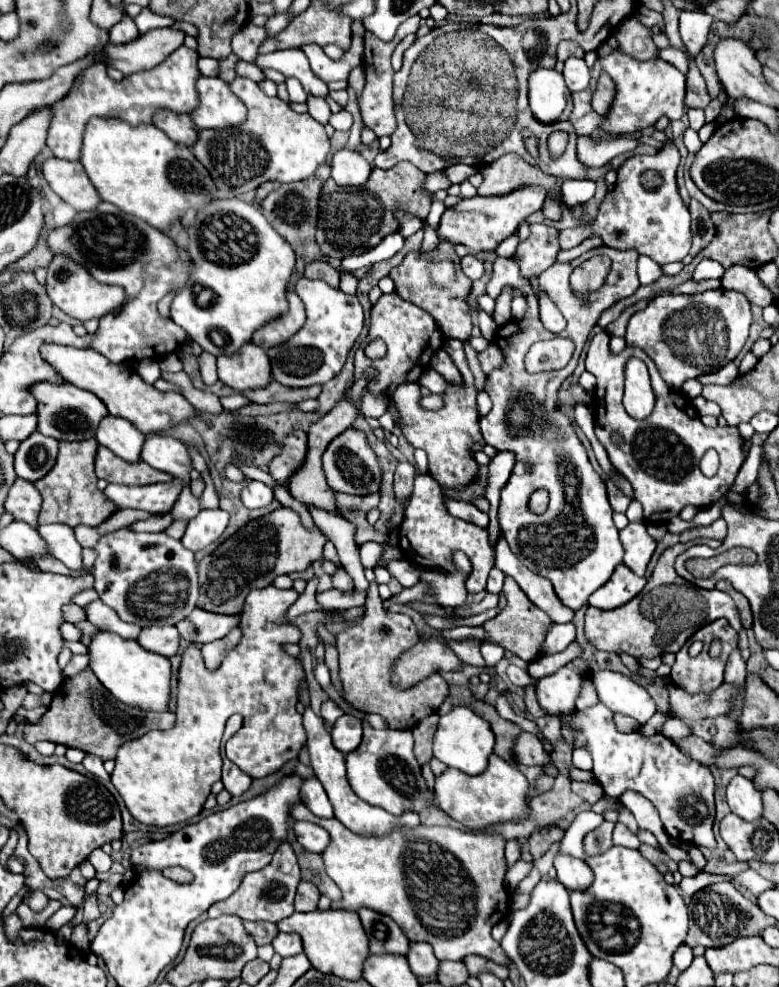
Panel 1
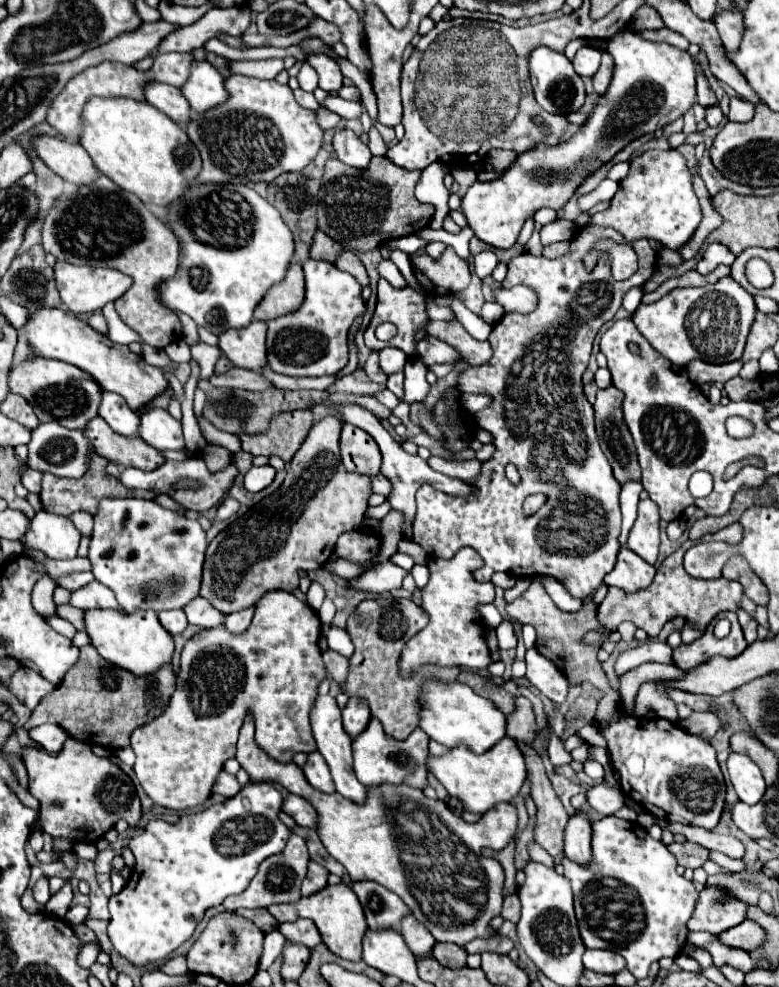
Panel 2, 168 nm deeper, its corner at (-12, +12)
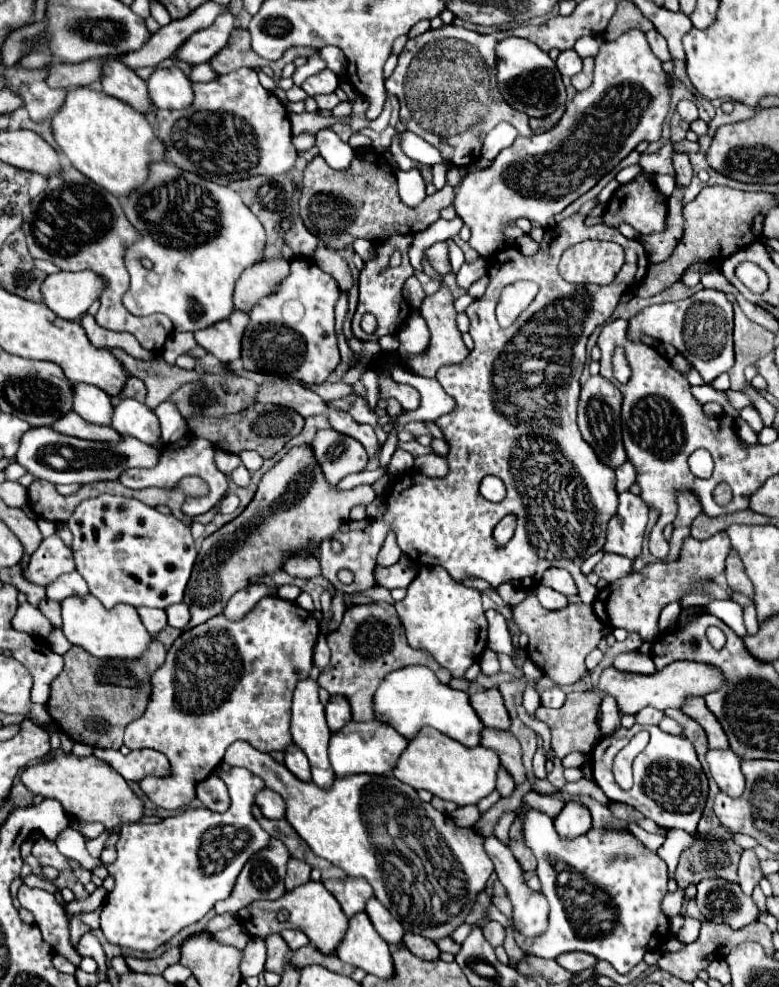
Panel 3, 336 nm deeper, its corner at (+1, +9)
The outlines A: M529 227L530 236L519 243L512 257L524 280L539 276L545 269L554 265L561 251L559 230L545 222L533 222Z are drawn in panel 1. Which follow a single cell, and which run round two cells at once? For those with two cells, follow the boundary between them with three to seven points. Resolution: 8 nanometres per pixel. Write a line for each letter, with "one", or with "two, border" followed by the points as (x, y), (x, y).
A: one

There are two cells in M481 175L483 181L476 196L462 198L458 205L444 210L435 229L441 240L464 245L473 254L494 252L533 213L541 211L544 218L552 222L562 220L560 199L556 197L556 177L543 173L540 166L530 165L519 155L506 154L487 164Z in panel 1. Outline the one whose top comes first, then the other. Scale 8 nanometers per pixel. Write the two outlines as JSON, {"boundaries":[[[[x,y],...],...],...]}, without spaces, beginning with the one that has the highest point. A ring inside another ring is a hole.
{"boundaries":[[[[506,154],[487,164],[481,175],[483,181],[477,188],[477,194],[485,197],[508,195],[524,186],[543,187],[547,194],[541,213],[552,222],[562,220],[560,199],[556,197],[556,177],[543,173],[540,166],[530,165],[519,155]]],[[[524,186],[508,195],[485,197],[477,194],[471,198],[462,198],[458,205],[444,210],[435,229],[436,234],[441,240],[464,245],[473,254],[494,252],[502,241],[517,231],[521,223],[541,210],[546,194],[543,187]]]]}

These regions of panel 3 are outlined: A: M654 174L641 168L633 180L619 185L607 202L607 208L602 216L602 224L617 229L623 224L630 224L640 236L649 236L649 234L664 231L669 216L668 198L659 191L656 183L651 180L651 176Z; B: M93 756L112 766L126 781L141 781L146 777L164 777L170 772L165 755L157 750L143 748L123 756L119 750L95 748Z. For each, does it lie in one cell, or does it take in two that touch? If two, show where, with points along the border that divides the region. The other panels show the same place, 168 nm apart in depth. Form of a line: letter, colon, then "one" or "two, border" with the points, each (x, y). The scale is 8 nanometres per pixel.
A: one
B: one

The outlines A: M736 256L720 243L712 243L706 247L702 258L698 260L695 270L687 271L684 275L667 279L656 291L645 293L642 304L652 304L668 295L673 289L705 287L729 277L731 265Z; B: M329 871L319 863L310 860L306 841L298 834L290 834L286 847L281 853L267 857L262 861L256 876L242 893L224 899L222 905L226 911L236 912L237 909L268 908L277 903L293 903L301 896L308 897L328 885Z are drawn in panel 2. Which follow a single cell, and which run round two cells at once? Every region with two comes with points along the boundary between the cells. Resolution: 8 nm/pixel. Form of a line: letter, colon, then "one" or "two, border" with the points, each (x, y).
A: two, border (730, 268), (727, 265), (720, 264), (706, 274), (701, 274), (695, 270)
B: two, border (309, 859), (306, 866), (306, 874), (299, 888), (301, 895)

